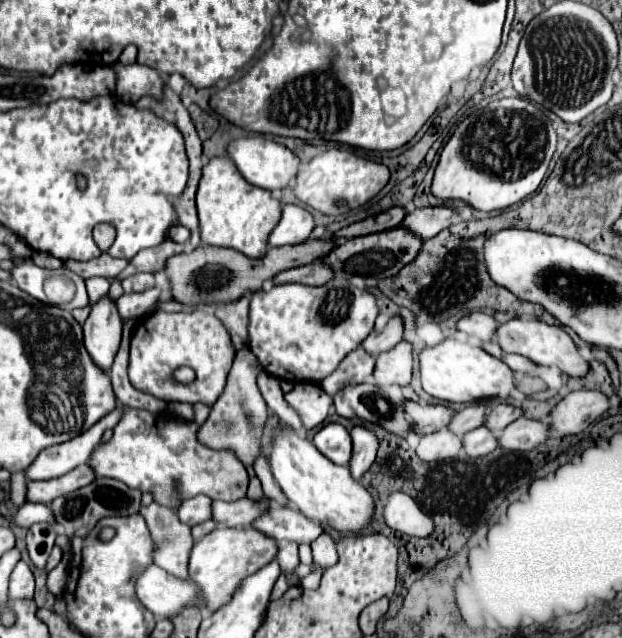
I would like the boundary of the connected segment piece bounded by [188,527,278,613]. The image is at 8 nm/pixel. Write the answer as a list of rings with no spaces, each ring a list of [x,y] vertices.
[[[218,527],[206,537],[202,537],[198,543],[194,543],[190,553],[190,579],[202,587],[204,593],[204,607],[212,613],[226,605],[234,591],[238,591],[240,583],[250,577],[254,571],[262,569],[266,563],[270,563],[278,553],[276,539],[260,533],[254,527],[248,529],[230,529],[230,527]]]

